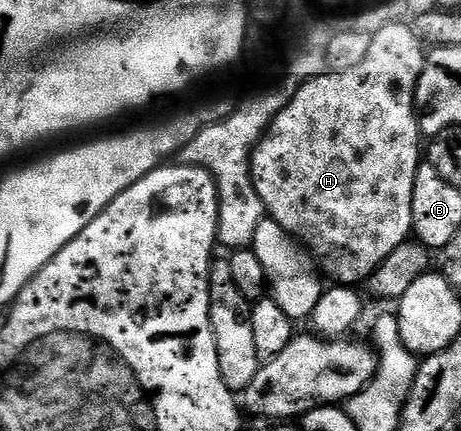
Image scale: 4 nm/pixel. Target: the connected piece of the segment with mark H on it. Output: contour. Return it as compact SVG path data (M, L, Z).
M401 20L387 23L385 27L373 34L371 49L368 50L366 58L357 67L347 68L347 72L329 70L318 74L315 78L304 79L297 89L292 91L289 102L281 109L279 116L275 116L275 120L253 150L251 163L253 183L255 192L259 192L259 200L263 200L266 215L275 219L288 234L292 234L315 259L320 273L326 279L334 278L332 280L334 283L350 288L356 287L358 285L356 282L364 283L375 273L377 265L383 260L387 260L387 256L391 256L391 252L395 252L395 248L399 248L399 244L407 241L413 233L411 196L415 192L415 172L423 161L423 135L417 108L413 104L413 97L426 61L426 47L423 45L421 37L414 32L412 25Z

